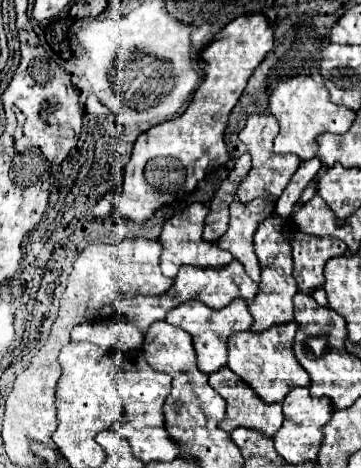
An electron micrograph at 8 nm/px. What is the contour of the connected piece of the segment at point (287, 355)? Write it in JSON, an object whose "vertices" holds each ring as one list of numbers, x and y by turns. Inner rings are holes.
{"vertices":[[283,324,269,328,261,334,253,332,237,332,235,336,229,336,227,340,227,350,229,350,229,360,227,366,245,382,253,388,253,392,267,404,273,402,283,402,287,392,297,386,309,386,309,376,307,372,299,366,295,354,293,354,293,336,297,332,297,326]]}

